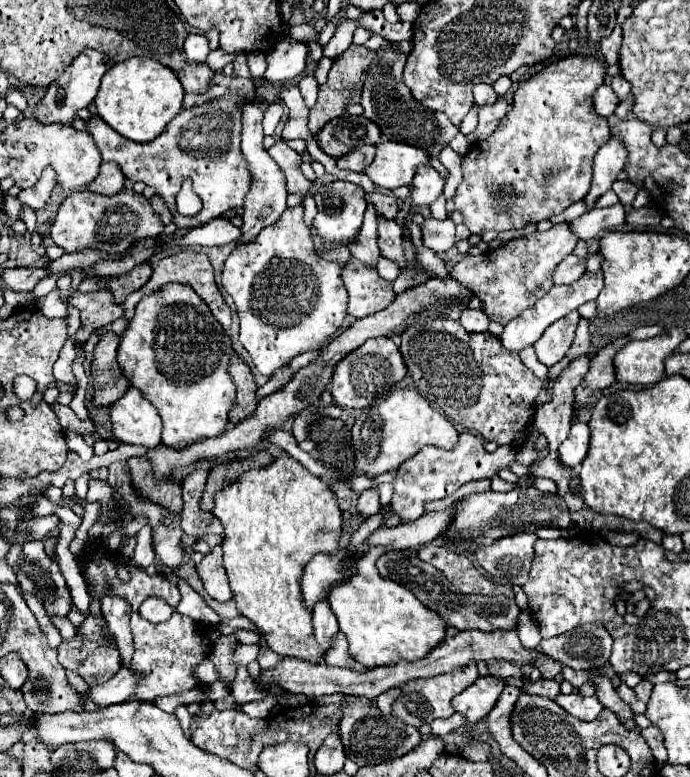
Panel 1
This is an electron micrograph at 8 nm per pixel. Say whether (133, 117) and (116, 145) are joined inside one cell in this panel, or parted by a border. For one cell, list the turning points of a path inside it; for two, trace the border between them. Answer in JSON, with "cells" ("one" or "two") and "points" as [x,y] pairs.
{"cells":"two","points":[[97,115],[111,129],[116,130],[118,134],[134,142],[146,143],[154,141],[154,138],[162,134],[166,126],[181,112],[181,109]]}

